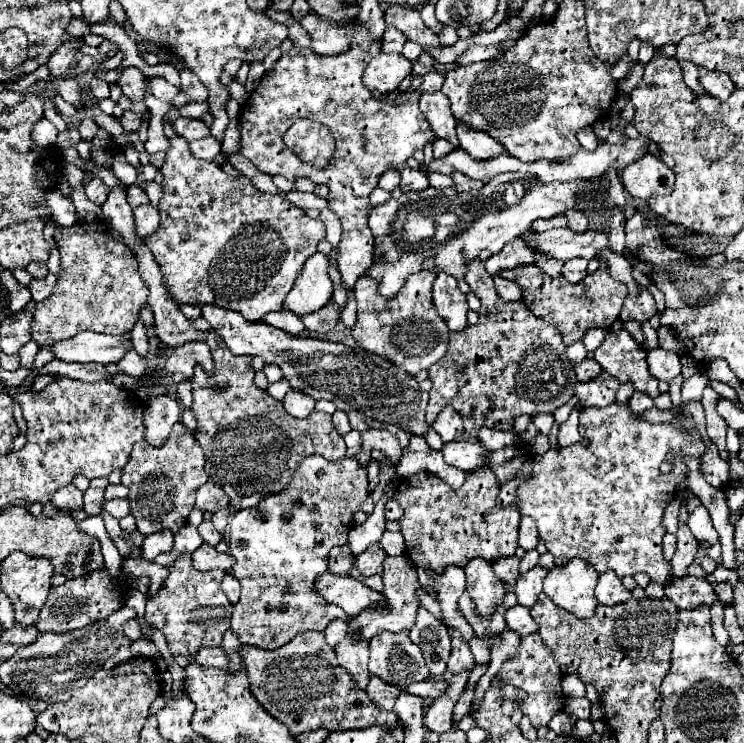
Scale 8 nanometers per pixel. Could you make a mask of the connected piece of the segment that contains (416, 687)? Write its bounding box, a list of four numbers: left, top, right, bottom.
[404,681,448,699]

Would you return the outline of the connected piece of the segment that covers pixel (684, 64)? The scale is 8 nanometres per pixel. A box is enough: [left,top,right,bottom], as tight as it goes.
[680,60,706,95]

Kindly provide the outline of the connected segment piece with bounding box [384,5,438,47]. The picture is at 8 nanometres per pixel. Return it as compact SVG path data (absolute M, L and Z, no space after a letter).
M388 5L384 11L384 21L388 25L398 27L410 41L418 45L434 45L438 47L438 35L424 25L420 19L418 9L414 7L402 7L402 5Z

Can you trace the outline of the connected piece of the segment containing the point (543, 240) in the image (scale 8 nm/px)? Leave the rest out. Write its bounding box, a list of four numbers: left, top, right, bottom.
[526,229,608,261]

